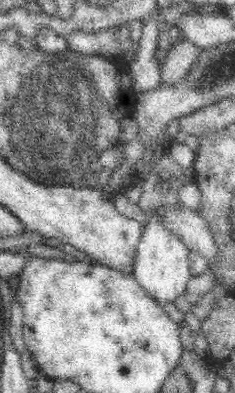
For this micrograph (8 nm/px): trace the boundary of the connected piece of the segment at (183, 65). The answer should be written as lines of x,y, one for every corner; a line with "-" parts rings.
174,41
160,63
161,85
173,85
179,83
192,65
198,60
202,48
196,47
192,43
185,41

